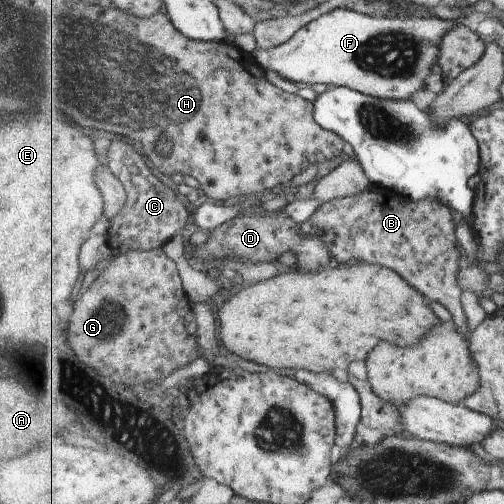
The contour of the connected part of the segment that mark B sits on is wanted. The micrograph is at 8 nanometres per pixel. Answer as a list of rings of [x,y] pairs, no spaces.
[[[371,184],[355,196],[324,202],[313,214],[313,218],[309,218],[309,222],[322,230],[322,234],[316,237],[325,242],[334,260],[347,265],[378,264],[400,273],[409,284],[424,293],[425,297],[439,302],[448,309],[454,324],[461,329],[467,340],[471,340],[473,331],[469,330],[467,314],[461,300],[464,289],[460,284],[460,273],[464,271],[466,263],[464,254],[459,254],[462,248],[458,248],[460,244],[455,238],[455,222],[453,222],[453,212],[449,210],[449,206],[443,206],[439,200],[434,199],[415,202],[395,190]]]

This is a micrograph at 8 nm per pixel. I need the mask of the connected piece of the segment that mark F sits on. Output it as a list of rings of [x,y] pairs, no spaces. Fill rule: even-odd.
[[[339,8],[309,24],[302,26],[277,48],[256,48],[251,53],[255,63],[262,69],[276,72],[281,78],[291,81],[298,86],[310,86],[312,84],[325,84],[325,86],[347,87],[365,93],[365,96],[374,96],[383,100],[413,100],[412,95],[424,88],[425,79],[432,72],[431,68],[437,64],[440,66],[441,45],[445,35],[453,26],[468,26],[475,30],[476,24],[484,18],[495,18],[495,14],[483,14],[485,16],[464,16],[457,20],[445,20],[439,16],[430,15],[427,18],[417,16],[378,16],[369,15]]]

